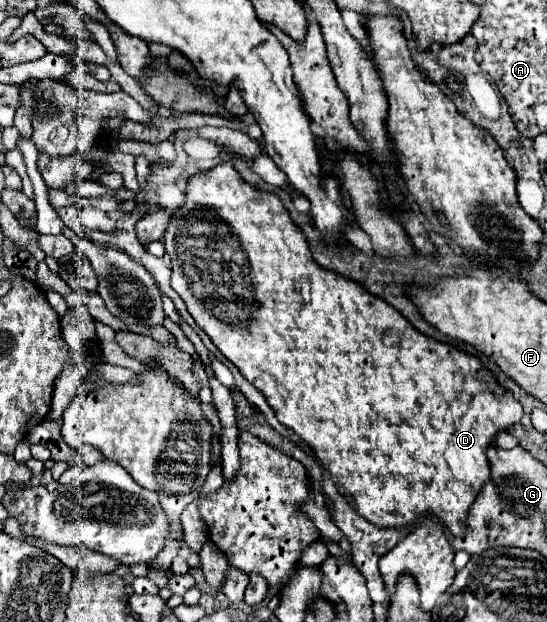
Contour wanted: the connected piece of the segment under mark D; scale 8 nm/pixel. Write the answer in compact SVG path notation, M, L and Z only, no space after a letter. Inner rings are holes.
M220 162L212 170L206 170L206 172L200 172L200 174L194 174L188 178L186 200L178 210L174 210L162 242L164 242L166 254L172 260L172 284L170 286L184 300L192 318L212 338L214 346L234 366L238 366L242 376L250 384L254 384L258 390L264 392L268 404L272 406L272 410L276 410L276 418L284 426L292 428L314 450L318 460L330 472L334 484L338 484L352 498L354 510L360 516L364 516L368 522L372 522L380 528L394 528L394 526L412 524L422 512L428 510L430 514L438 516L454 536L462 536L466 532L468 508L476 500L476 494L482 490L484 482L490 478L486 450L494 442L494 436L500 430L506 430L508 426L516 424L522 418L520 402L514 398L514 394L510 390L506 390L498 384L496 376L480 362L480 358L470 356L470 362L468 362L468 354L460 352L458 348L454 348L450 344L442 344L430 336L424 336L396 308L386 304L382 298L372 296L358 282L322 268L312 258L302 230L292 222L292 218L290 218L288 210L282 206L280 198L276 194L268 194L268 192L260 192L260 190L252 188L234 170L234 166L230 162ZM386 328L392 328L392 336L400 338L394 346L382 344Z

